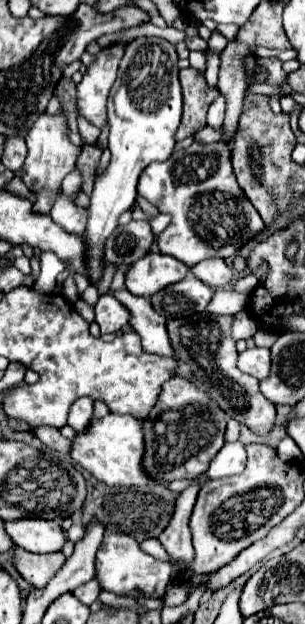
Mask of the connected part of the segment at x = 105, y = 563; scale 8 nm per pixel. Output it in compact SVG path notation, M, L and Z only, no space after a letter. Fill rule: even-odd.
M114 532L104 534L104 544L100 544L98 554L96 554L96 570L98 570L98 582L104 590L110 590L116 594L140 590L146 598L162 596L166 590L166 584L170 582L170 576L174 572L172 564L160 562L160 560L148 556L146 552L142 552L138 542L132 536L114 534Z

